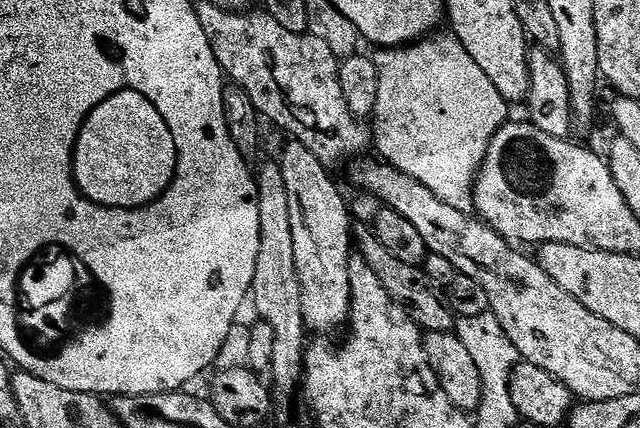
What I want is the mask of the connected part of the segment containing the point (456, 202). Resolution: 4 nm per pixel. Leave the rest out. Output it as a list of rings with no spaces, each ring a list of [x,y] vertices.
[[[427,37],[410,45],[394,49],[379,49],[374,52],[375,66],[379,68],[379,88],[377,89],[377,101],[375,102],[373,116],[375,147],[387,158],[384,160],[390,166],[395,167],[403,175],[408,175],[418,181],[425,189],[432,191],[436,198],[440,199],[445,205],[467,213],[475,207],[473,188],[476,186],[477,176],[483,166],[483,161],[491,151],[491,141],[495,138],[499,128],[508,122],[507,110],[509,110],[509,104],[506,99],[501,97],[501,93],[497,93],[497,85],[493,85],[493,81],[489,81],[489,77],[485,77],[485,69],[481,69],[481,65],[477,65],[477,61],[473,61],[473,57],[469,57],[469,53],[459,44],[458,39],[454,37],[448,37],[448,39],[431,38],[435,37]]]

